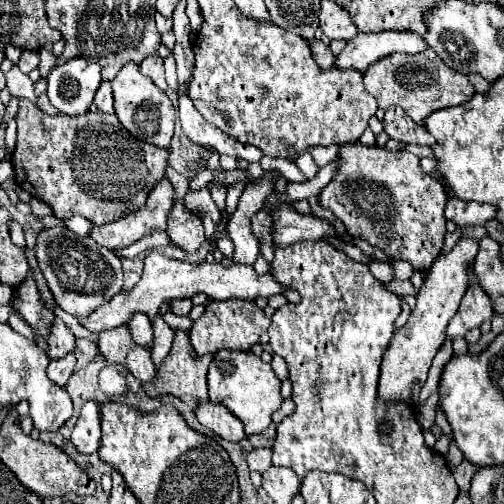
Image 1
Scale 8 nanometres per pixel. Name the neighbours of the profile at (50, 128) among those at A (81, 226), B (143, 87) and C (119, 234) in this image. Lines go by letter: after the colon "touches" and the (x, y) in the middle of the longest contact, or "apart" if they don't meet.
A: touches (81, 216)
B: touches (137, 137)
C: touches (133, 211)

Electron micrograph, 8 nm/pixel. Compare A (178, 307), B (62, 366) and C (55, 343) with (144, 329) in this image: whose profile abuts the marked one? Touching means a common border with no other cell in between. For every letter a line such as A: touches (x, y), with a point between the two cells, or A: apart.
A: apart
B: apart
C: apart

